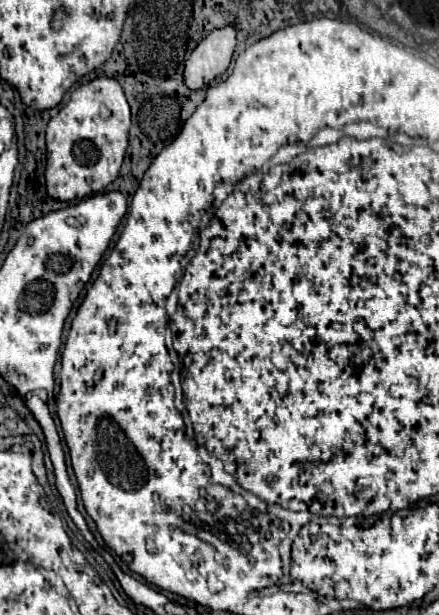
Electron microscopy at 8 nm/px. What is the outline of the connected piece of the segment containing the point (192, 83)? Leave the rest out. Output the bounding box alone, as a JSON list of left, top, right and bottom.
[185,26,237,90]

